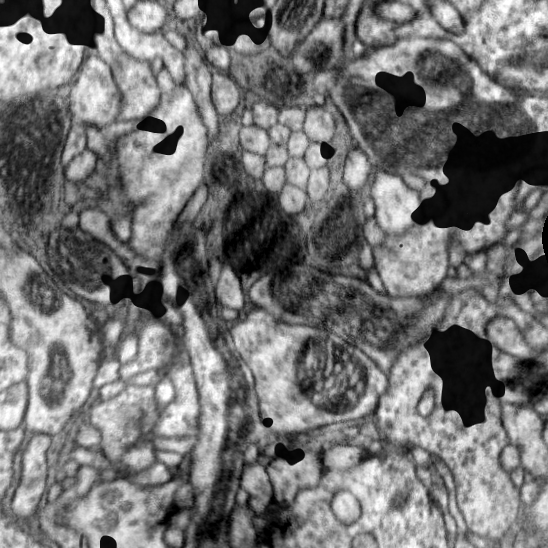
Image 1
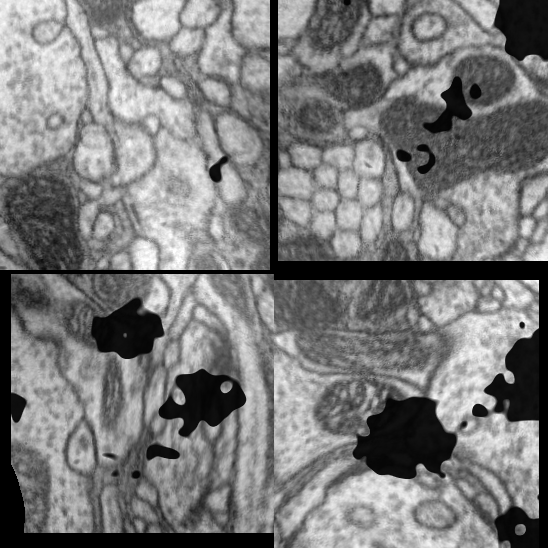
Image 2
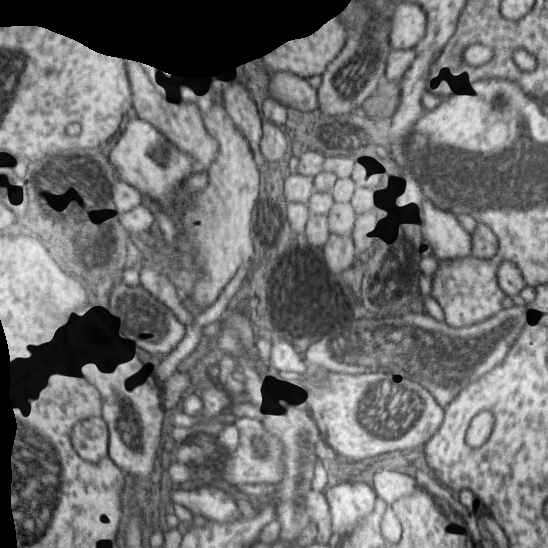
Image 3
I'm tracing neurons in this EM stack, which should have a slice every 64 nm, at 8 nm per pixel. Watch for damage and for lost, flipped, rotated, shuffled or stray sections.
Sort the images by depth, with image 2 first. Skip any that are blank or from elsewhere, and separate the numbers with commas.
2, 1, 3

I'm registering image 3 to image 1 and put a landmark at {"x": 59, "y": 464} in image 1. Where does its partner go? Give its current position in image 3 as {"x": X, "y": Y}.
{"x": 154, "y": 502}

